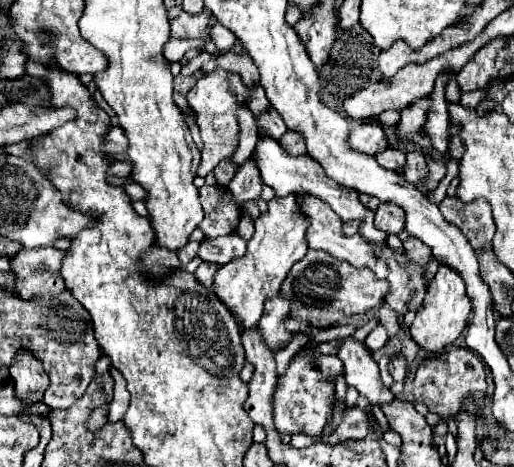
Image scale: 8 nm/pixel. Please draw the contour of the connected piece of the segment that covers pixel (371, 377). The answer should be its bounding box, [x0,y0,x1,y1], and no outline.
[338,337,394,407]

